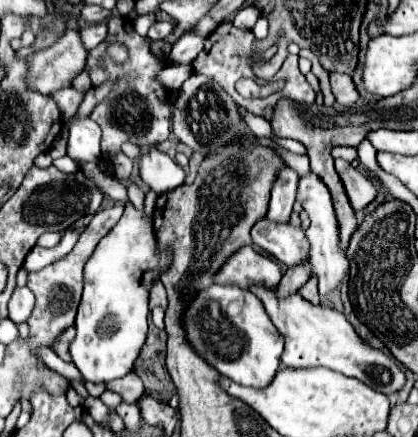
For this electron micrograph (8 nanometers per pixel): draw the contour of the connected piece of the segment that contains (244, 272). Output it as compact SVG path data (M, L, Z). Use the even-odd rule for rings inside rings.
M251 246L237 250L215 276L217 284L235 284L249 290L253 284L263 284L263 288L275 288L281 282L281 266L257 254Z

